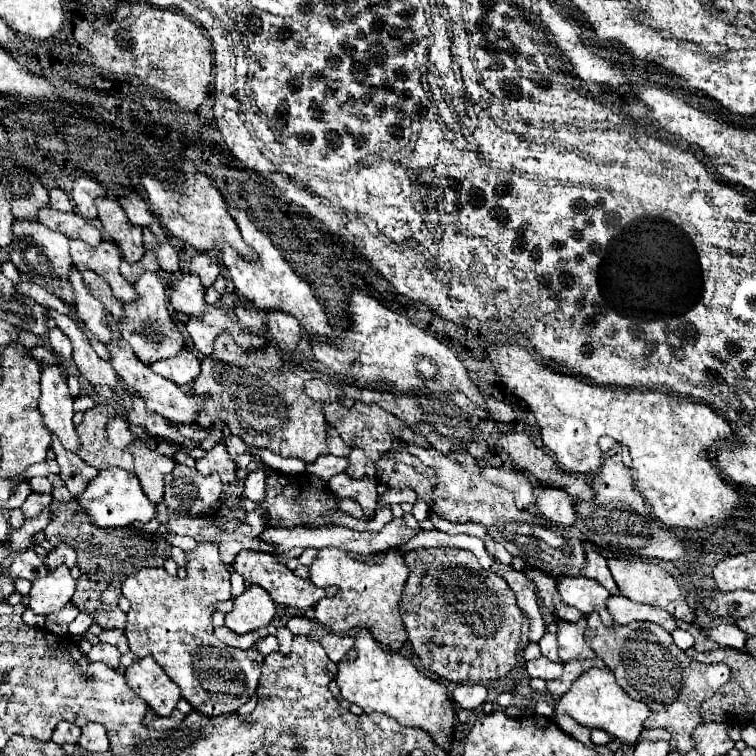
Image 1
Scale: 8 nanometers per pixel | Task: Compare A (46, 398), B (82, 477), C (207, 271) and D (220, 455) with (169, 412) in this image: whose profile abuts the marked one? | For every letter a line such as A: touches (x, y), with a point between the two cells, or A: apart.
A: apart
B: apart
C: apart
D: apart

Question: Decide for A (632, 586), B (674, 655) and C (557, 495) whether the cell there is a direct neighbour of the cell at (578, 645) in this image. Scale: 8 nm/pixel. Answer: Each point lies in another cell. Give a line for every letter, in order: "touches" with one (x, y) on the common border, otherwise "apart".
A: apart
B: touches (586, 640)
C: apart

